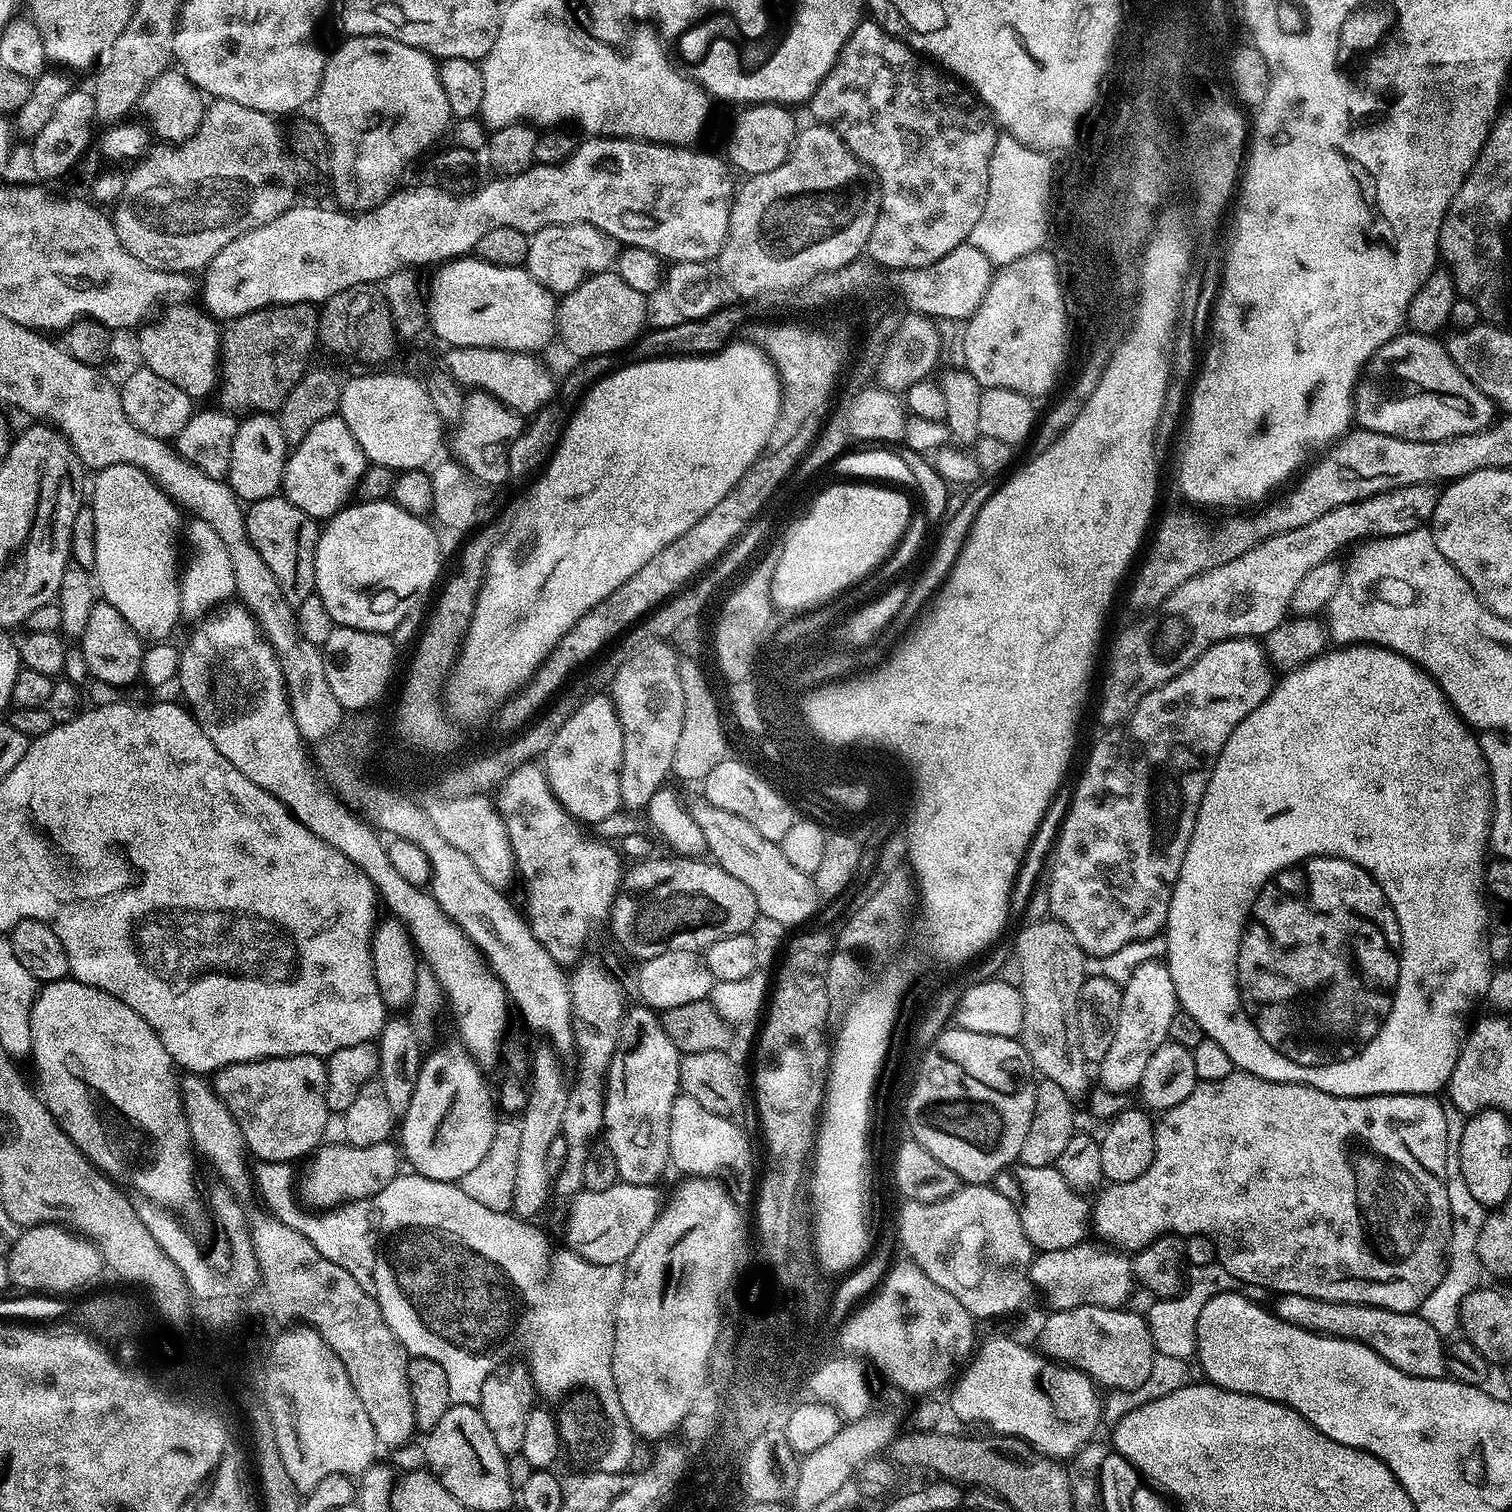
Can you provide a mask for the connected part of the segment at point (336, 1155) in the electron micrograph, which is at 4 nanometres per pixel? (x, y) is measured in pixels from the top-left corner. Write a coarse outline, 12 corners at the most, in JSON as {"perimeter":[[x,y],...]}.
{"perimeter":[[325,1143],[299,1173],[309,1209],[377,1196],[398,1174],[395,1143]]}

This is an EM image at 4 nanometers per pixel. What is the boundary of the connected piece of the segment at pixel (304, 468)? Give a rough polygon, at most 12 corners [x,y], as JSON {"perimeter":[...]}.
{"perimeter":[[339,414],[289,451],[282,495],[327,522],[370,461]]}

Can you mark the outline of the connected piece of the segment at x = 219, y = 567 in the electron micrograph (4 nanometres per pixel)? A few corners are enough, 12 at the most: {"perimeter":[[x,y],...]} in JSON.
{"perimeter":[[206,522],[186,524],[180,615],[199,621],[236,596],[234,566]]}

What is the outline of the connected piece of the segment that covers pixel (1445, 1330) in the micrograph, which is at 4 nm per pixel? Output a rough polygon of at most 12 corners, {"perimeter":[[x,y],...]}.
{"perimeter":[[1465,1113],[1446,1114],[1446,1194],[1452,1236],[1442,1282],[1418,1315],[1441,1338],[1481,1287],[1478,1234],[1488,1212],[1462,1178]]}

